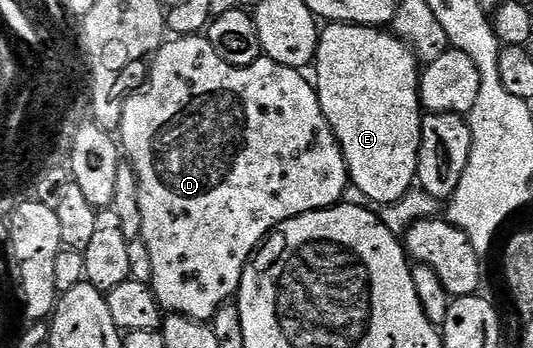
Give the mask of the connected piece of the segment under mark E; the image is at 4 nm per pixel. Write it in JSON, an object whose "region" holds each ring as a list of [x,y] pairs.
{"region":[[[333,22],[325,25],[320,31],[315,70],[316,95],[322,104],[322,112],[344,153],[351,185],[360,188],[372,204],[398,201],[413,189],[420,155],[422,70],[412,47],[403,38],[396,37],[395,33],[384,28]]]}

